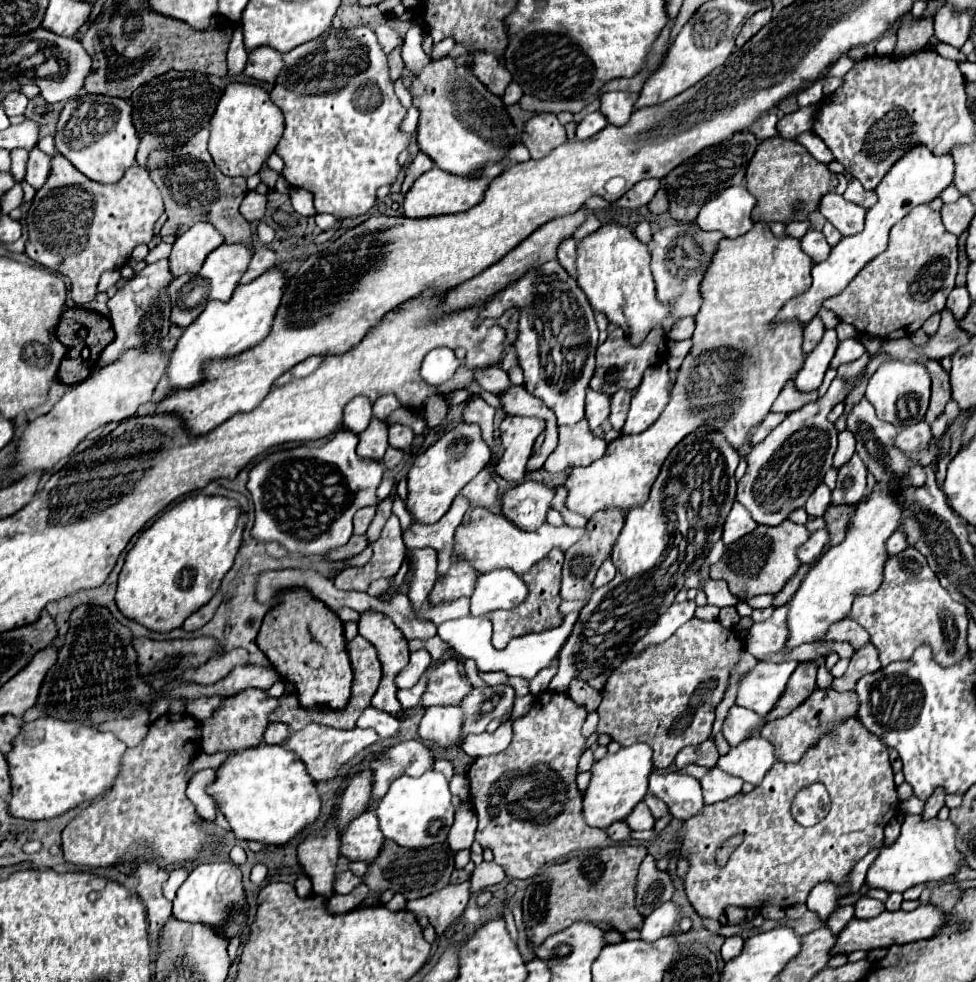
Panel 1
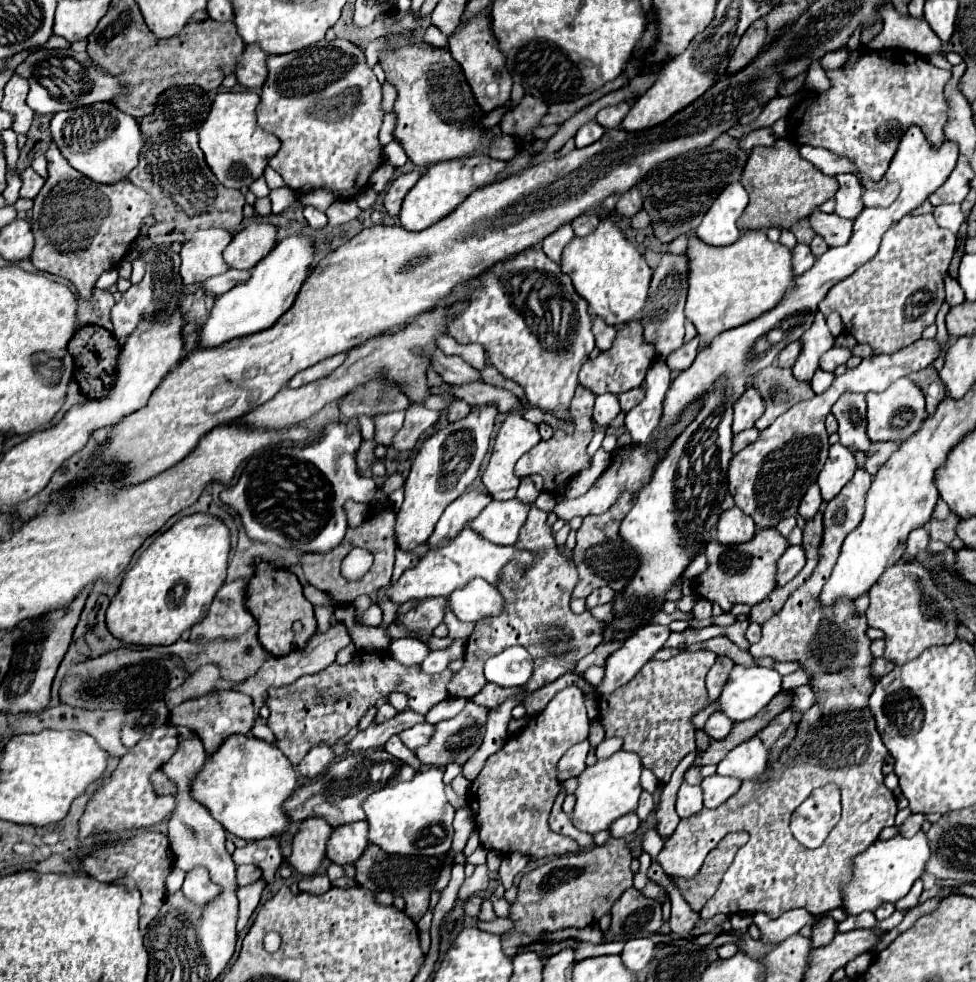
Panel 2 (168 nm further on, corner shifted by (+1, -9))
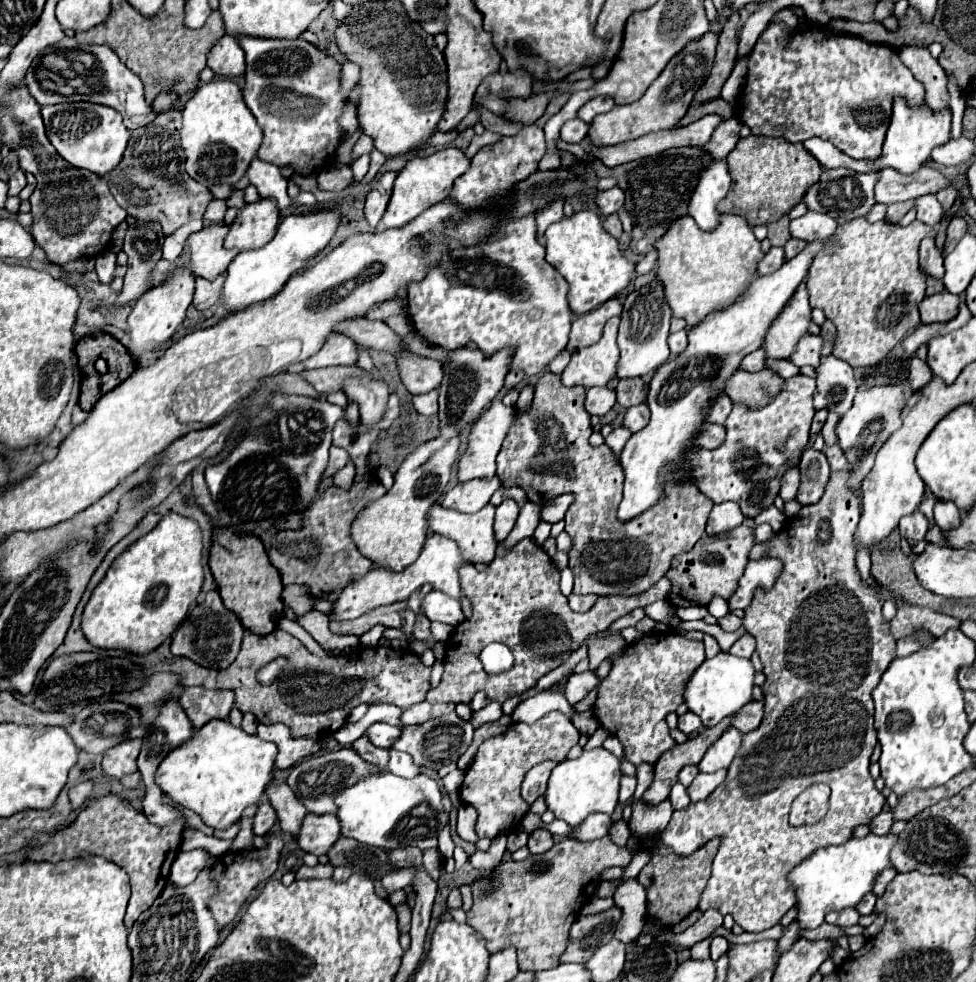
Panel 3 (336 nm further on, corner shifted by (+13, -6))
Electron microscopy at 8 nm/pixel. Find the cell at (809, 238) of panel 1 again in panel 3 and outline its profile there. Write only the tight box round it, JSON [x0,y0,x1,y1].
[758,248,786,274]

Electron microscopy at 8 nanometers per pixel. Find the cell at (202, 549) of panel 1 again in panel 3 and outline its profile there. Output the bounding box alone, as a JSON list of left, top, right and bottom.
[82,514,204,654]

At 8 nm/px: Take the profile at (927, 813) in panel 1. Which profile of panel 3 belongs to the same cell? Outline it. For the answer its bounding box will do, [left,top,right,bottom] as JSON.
[870,812,894,834]

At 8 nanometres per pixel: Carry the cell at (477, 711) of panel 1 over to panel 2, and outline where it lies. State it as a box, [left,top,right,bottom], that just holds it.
[416,701,488,769]

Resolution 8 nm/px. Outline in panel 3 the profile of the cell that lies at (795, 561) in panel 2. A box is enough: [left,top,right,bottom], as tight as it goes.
[728,556,782,610]

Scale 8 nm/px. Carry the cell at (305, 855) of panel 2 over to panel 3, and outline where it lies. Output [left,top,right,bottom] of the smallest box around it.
[266,782,308,836]

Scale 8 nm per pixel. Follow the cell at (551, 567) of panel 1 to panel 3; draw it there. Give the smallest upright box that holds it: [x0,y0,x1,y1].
[426,538,670,702]

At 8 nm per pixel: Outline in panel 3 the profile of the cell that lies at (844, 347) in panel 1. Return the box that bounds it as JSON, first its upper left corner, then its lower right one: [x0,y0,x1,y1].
[790,334,824,366]

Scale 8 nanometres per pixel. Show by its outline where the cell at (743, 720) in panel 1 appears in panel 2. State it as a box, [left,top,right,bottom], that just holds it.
[704,711,734,739]

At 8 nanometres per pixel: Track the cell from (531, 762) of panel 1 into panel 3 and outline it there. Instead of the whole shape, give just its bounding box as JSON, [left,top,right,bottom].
[460,710,580,840]

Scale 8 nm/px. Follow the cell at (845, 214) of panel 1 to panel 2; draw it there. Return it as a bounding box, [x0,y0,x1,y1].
[810,209,852,247]

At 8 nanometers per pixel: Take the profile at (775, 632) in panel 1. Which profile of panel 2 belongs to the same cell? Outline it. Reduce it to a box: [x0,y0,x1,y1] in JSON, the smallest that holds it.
[656,469,898,919]

